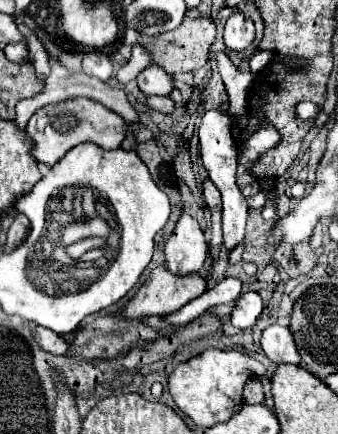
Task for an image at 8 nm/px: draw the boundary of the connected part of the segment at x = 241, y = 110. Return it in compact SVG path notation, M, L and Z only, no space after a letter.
M223 53L214 55L216 61L219 61L219 71L221 71L221 77L225 81L225 87L227 87L227 93L229 93L229 113L231 117L243 117L247 113L247 95L249 95L249 89L253 87L253 81L257 79L255 73L251 71L239 71L231 59Z

